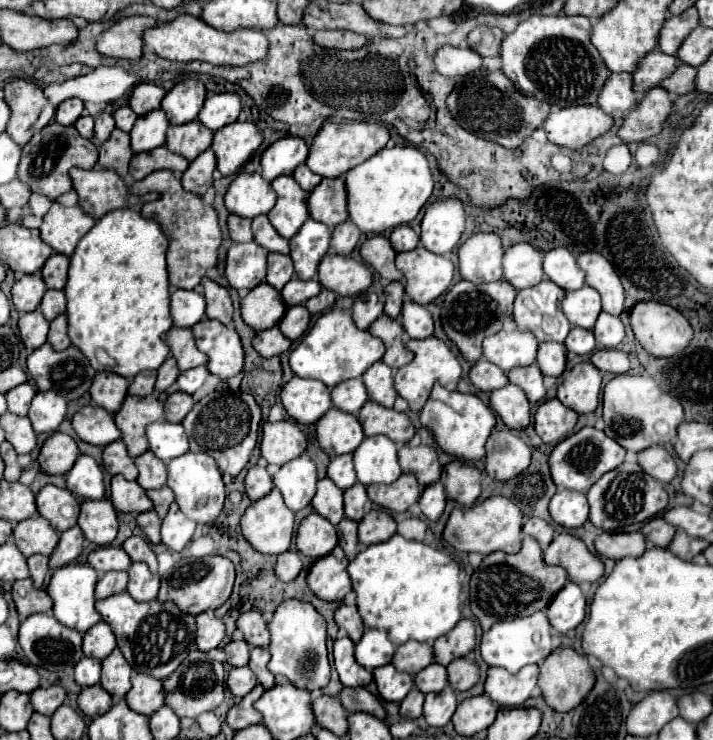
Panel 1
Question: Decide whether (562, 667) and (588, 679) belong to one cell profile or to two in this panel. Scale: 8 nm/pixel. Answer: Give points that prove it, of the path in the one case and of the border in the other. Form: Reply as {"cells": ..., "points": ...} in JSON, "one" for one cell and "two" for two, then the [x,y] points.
{"cells":"one","points":[[574,675]]}

